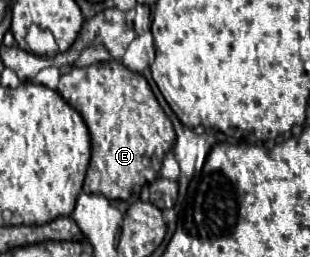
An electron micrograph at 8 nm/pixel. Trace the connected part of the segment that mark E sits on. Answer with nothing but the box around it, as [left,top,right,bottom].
[57,60,175,200]

